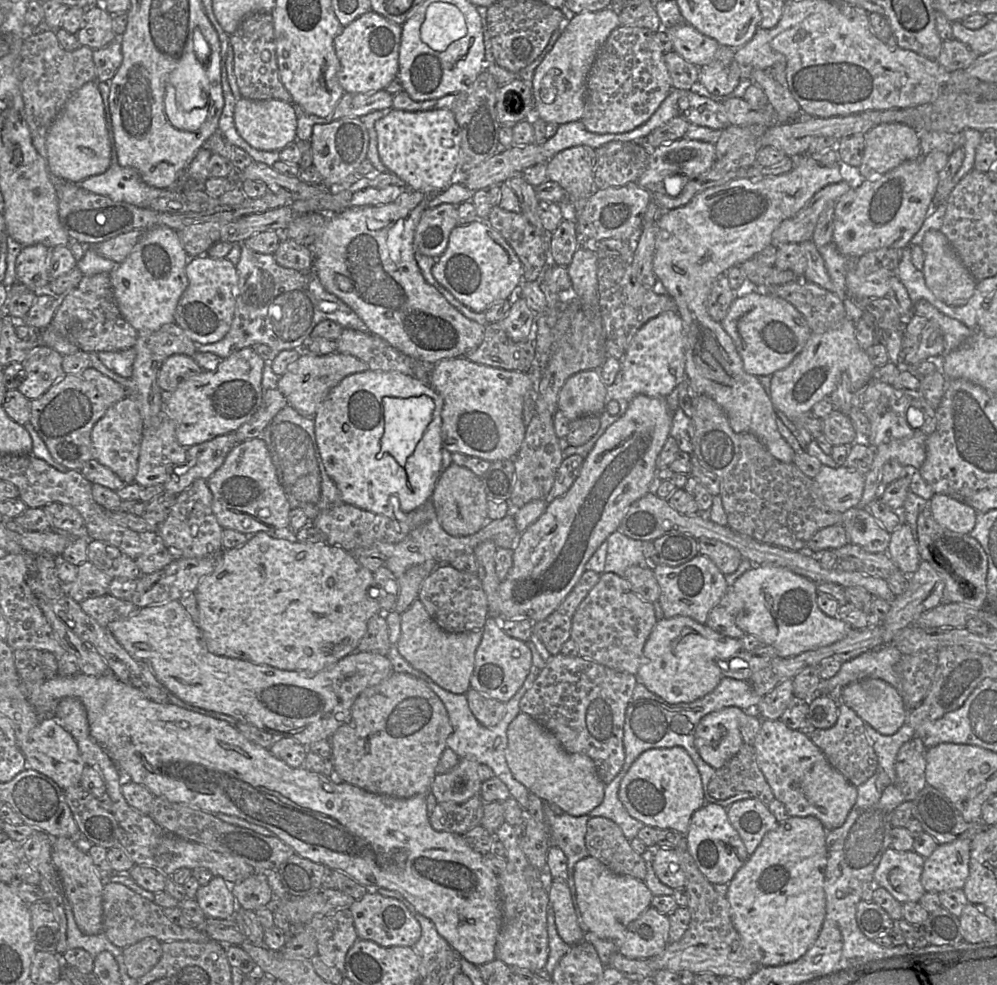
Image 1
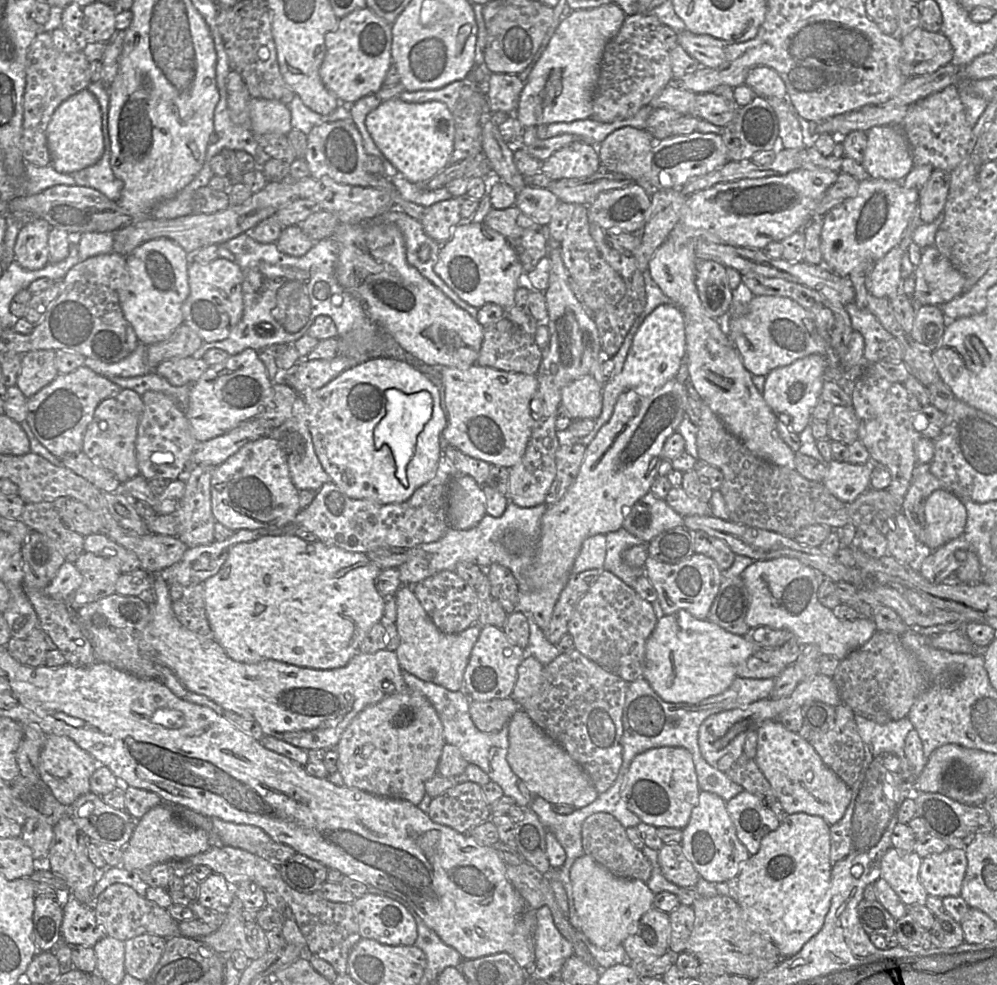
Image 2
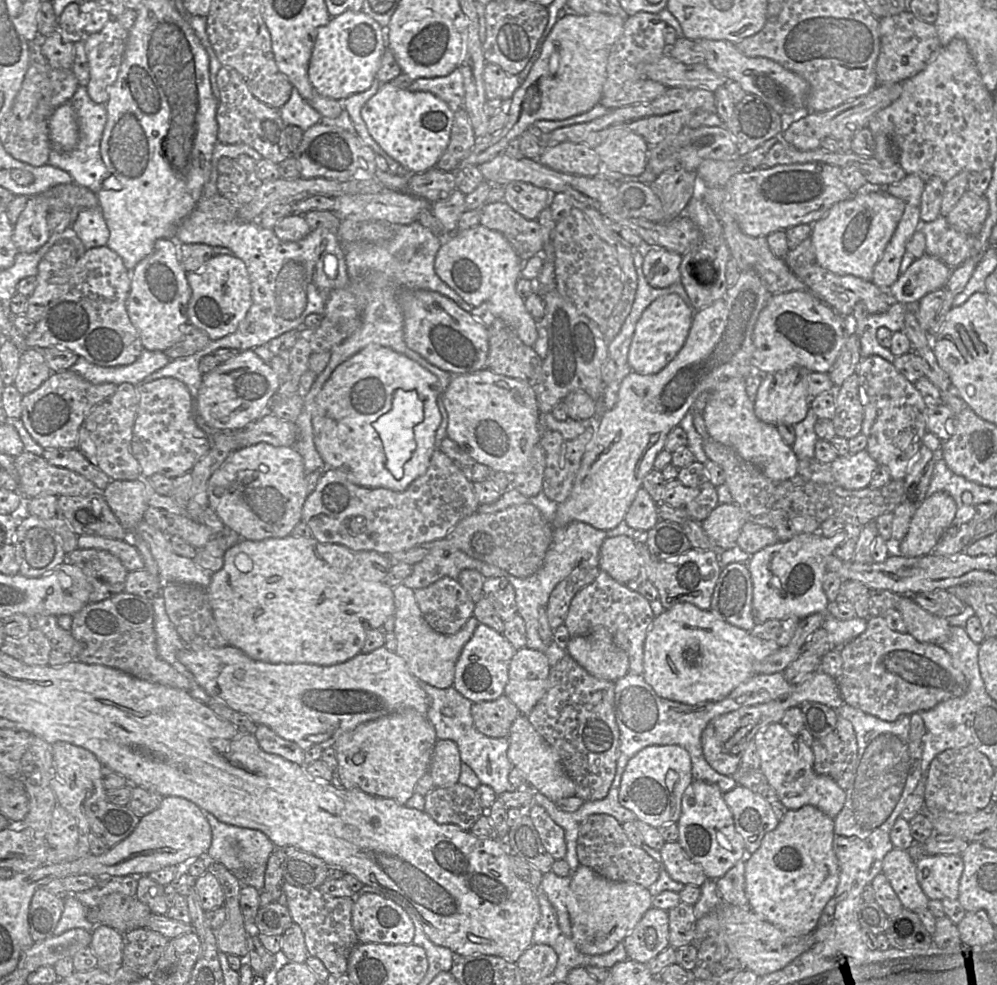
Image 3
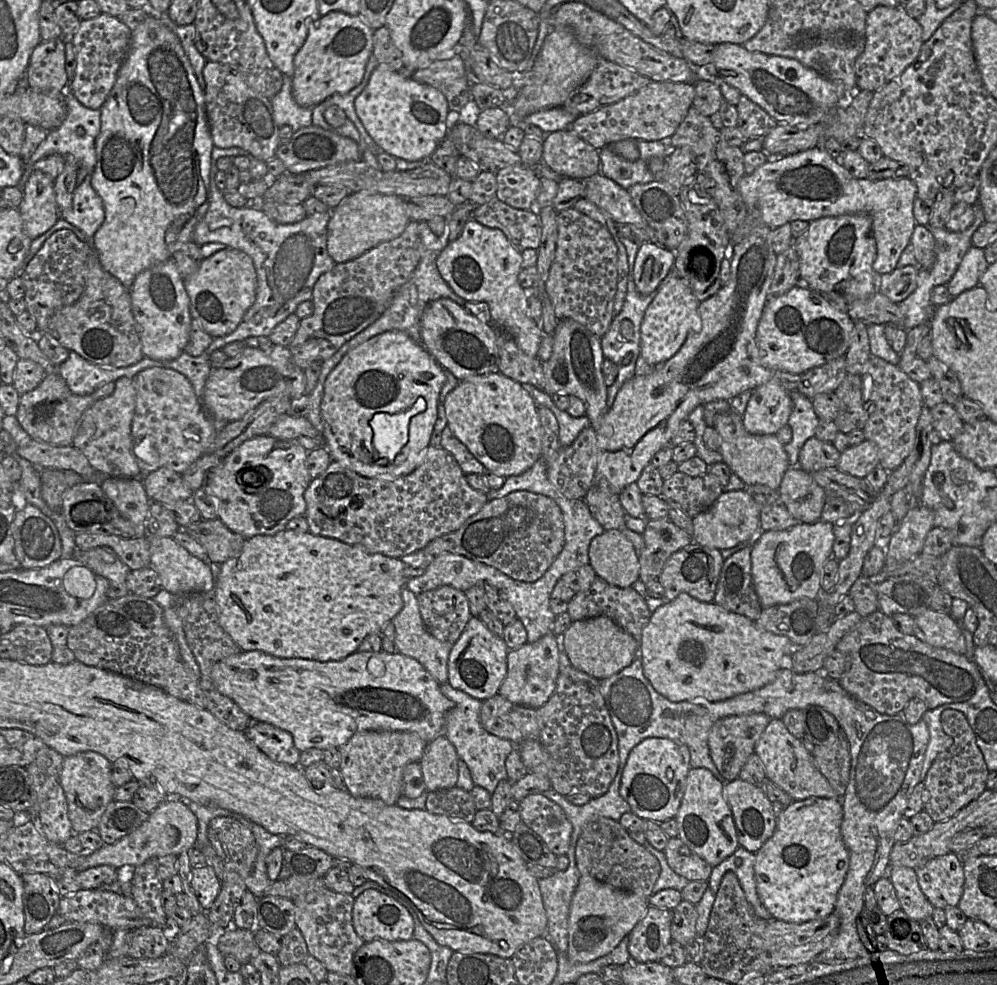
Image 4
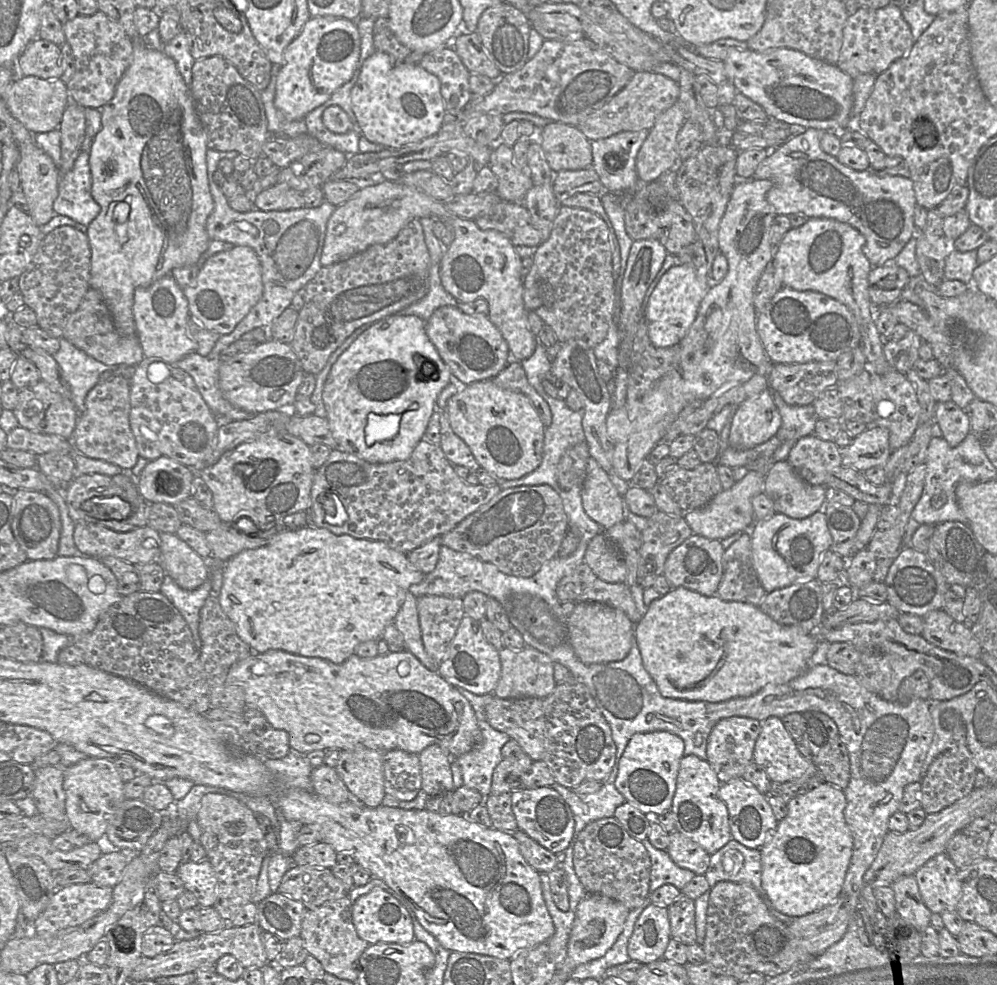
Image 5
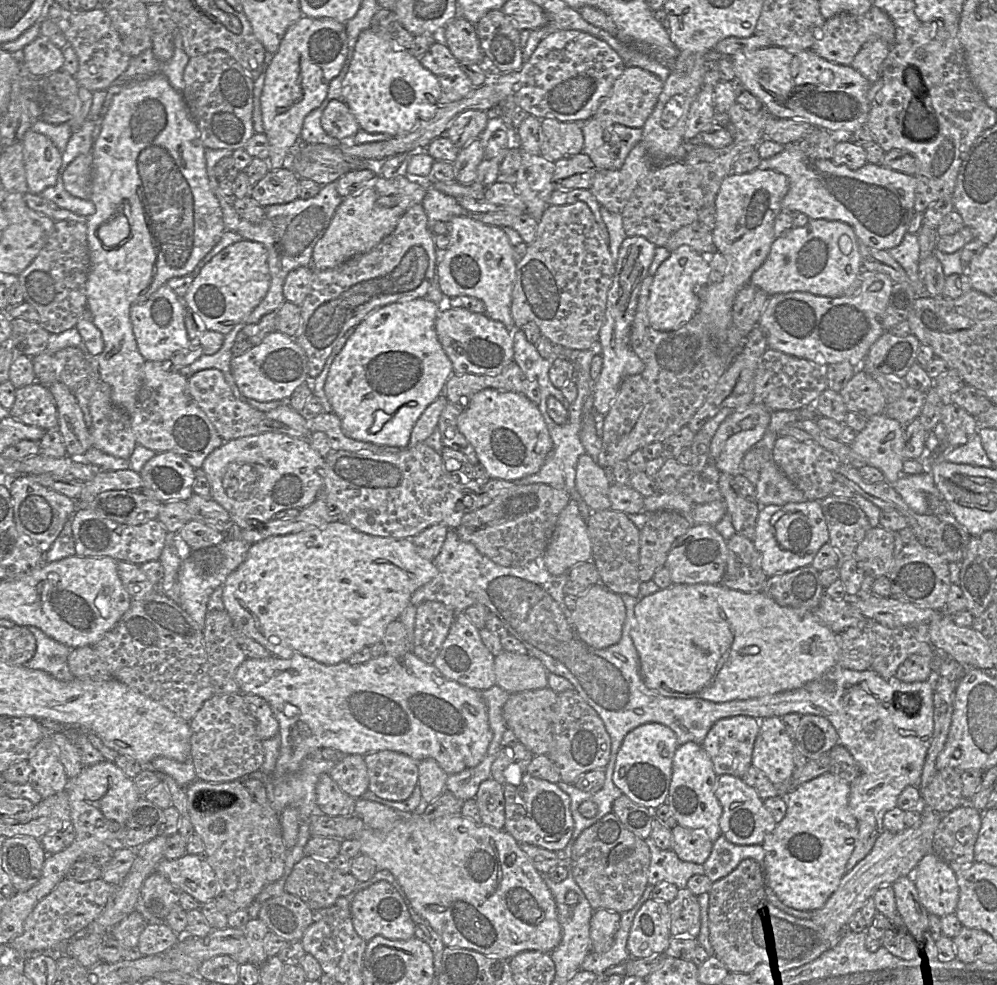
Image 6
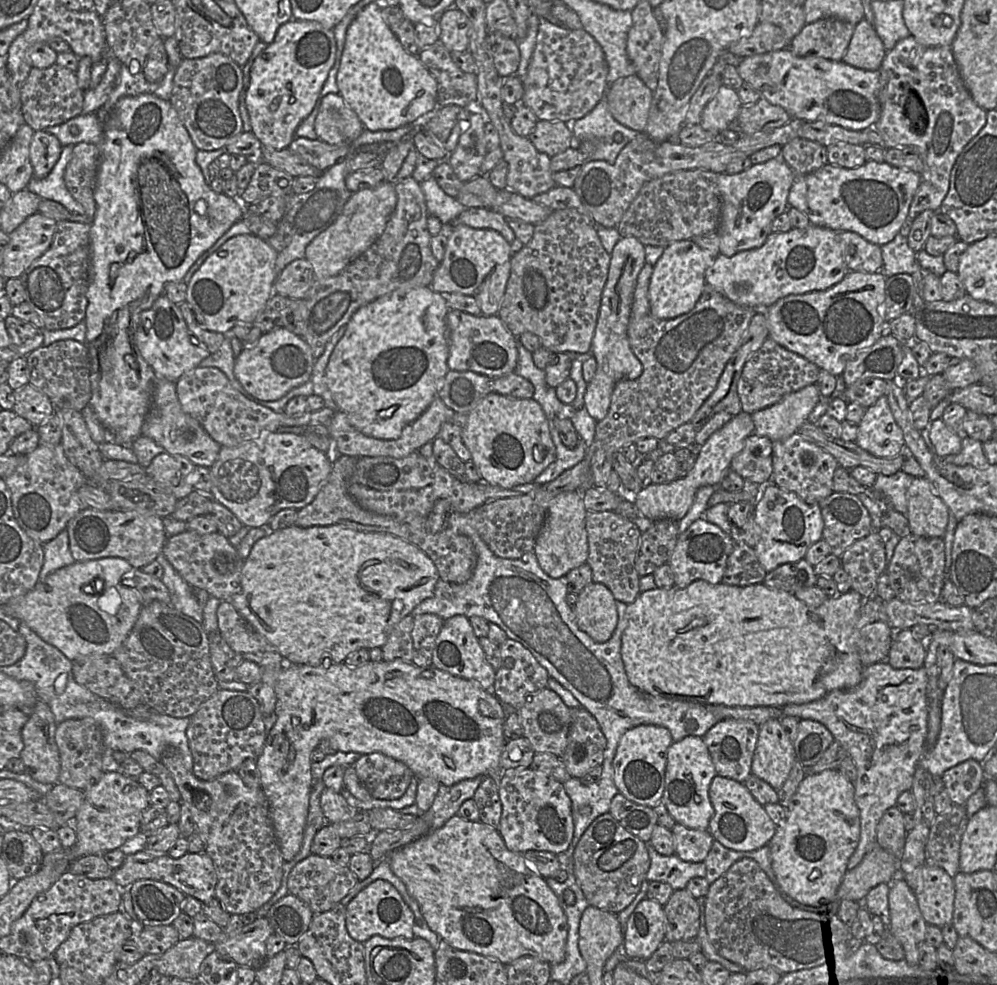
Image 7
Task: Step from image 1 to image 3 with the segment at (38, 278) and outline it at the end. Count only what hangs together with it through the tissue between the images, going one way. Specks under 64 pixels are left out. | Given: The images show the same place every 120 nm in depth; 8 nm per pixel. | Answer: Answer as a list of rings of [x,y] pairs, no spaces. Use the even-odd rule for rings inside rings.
[[[30,196],[13,230],[13,242],[19,252],[36,252],[49,240],[48,214],[45,197]]]

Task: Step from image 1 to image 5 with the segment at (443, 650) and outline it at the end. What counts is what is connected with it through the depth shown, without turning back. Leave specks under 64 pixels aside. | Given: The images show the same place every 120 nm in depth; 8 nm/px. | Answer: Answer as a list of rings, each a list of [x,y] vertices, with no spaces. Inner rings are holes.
[[[410,591],[406,594],[405,601],[394,619],[394,624],[404,637],[406,650],[416,656],[429,670],[438,672],[439,663],[436,663],[424,648],[417,609],[417,597]]]

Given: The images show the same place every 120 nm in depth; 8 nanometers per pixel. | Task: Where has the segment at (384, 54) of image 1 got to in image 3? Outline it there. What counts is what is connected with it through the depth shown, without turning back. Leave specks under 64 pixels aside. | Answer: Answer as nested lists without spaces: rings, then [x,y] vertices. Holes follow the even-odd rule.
[[[345,11],[318,31],[309,63],[309,80],[316,91],[335,100],[369,89],[387,47],[387,31],[363,11]]]

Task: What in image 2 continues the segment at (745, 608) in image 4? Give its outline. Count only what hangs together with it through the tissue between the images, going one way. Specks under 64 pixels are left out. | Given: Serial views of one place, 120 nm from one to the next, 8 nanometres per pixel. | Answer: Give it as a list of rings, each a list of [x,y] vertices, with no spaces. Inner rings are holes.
[[[741,575],[722,578],[707,619],[723,629],[743,636],[750,627],[745,622],[749,593]]]

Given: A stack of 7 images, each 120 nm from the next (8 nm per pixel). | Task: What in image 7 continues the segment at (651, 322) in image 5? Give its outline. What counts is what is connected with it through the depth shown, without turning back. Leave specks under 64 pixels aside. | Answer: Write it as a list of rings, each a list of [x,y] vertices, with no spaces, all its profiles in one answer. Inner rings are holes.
[[[684,239],[664,247],[664,252],[653,265],[649,284],[651,312],[658,319],[673,319],[691,311],[699,300],[706,284],[705,272],[714,261],[707,251],[692,239]]]

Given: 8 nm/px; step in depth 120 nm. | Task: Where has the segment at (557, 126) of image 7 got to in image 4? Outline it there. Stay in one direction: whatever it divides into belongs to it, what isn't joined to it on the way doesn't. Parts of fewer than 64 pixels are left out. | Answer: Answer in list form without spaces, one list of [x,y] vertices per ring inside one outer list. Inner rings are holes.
[[[569,129],[546,134],[542,162],[562,177],[586,179],[600,173],[599,150]]]

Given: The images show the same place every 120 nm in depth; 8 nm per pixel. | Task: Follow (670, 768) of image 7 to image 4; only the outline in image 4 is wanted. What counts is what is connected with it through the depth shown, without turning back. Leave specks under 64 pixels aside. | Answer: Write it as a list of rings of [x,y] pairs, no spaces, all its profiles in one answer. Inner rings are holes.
[[[706,768],[689,770],[675,819],[678,825],[677,837],[712,867],[720,864],[740,846],[732,811],[724,796],[724,783]]]

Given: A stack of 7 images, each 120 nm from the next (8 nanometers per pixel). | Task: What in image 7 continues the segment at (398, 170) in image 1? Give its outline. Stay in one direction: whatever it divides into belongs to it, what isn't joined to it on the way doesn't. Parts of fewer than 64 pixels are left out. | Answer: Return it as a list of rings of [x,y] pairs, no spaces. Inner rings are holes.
[[[381,2],[369,3],[349,25],[336,80],[339,94],[345,103],[356,113],[364,129],[371,131],[394,130],[438,108],[437,81],[418,56],[408,53],[403,48],[385,23],[381,13]]]

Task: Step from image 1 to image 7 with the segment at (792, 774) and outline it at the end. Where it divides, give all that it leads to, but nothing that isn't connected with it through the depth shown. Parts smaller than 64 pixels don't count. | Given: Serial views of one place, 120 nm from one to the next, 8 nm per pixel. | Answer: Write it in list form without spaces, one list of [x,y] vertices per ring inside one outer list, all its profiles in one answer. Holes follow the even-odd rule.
[[[779,719],[760,725],[751,773],[779,790],[787,780],[795,762],[793,742]]]

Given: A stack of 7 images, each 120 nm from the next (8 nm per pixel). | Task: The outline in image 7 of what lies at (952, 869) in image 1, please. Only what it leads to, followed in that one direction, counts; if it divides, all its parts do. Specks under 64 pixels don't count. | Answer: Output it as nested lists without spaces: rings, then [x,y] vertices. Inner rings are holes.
[[[927,864],[914,873],[914,894],[926,923],[940,928],[952,924],[956,893],[954,879],[942,868]]]

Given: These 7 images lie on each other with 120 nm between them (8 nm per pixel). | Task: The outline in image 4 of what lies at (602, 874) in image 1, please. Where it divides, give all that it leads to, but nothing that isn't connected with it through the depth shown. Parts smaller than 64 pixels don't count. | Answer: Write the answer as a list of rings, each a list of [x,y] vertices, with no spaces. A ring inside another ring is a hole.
[[[581,875],[569,911],[568,960],[588,963],[610,953],[643,918],[649,906],[647,898]]]

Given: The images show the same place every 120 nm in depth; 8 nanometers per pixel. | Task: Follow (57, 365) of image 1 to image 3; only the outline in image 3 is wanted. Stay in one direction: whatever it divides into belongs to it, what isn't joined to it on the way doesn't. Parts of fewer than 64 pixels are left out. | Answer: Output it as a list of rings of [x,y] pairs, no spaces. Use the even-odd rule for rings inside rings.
[[[28,348],[20,356],[14,386],[24,396],[37,390],[52,374],[44,355],[37,348]]]

